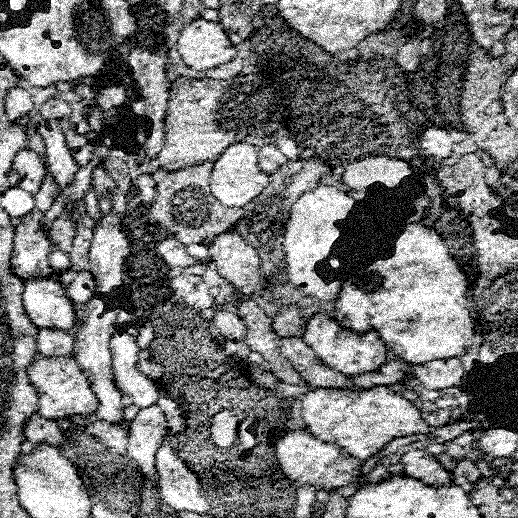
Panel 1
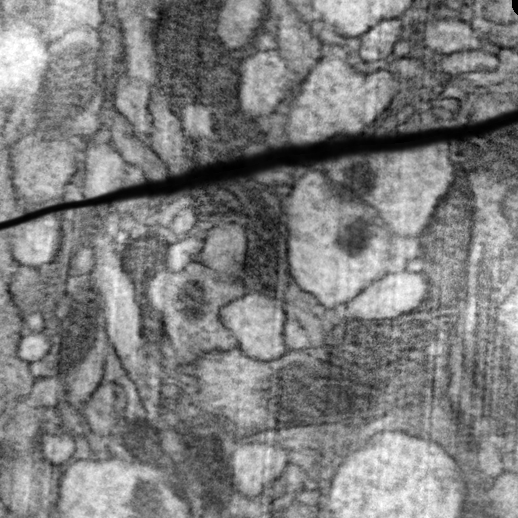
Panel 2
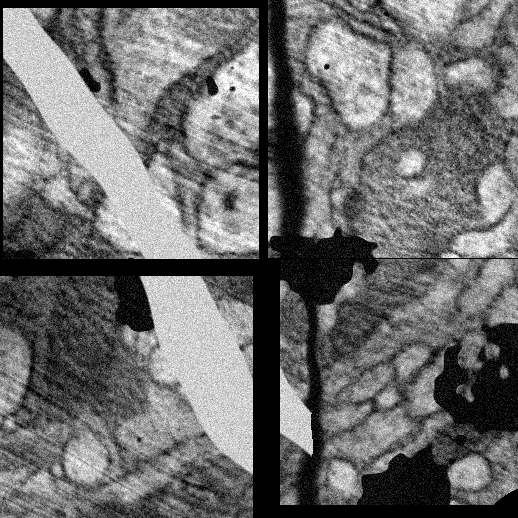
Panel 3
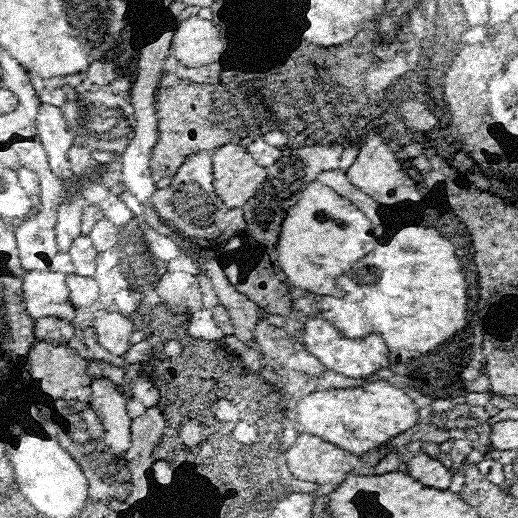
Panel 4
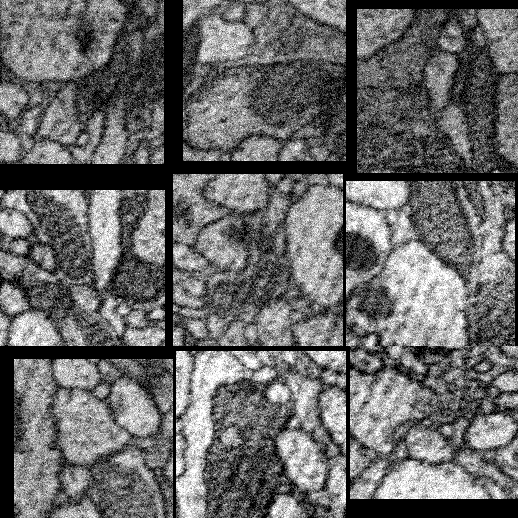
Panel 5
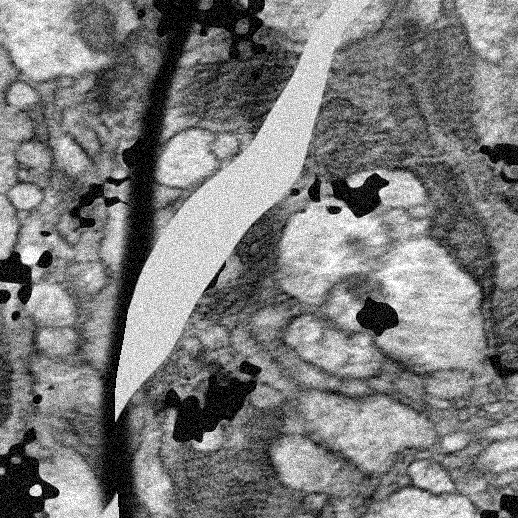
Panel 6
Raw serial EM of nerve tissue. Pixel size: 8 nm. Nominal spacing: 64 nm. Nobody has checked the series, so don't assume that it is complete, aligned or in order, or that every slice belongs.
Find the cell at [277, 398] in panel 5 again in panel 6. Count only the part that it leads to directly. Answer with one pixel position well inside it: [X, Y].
[261, 397]

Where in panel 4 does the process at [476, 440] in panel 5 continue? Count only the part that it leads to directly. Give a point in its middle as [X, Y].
[506, 436]

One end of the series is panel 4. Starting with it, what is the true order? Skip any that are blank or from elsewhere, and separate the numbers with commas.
4, 3, 1, 6, 2, 5

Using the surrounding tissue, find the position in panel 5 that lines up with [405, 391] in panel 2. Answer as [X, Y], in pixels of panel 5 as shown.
[382, 94]

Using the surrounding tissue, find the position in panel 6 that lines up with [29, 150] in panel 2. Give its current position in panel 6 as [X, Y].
[60, 415]

